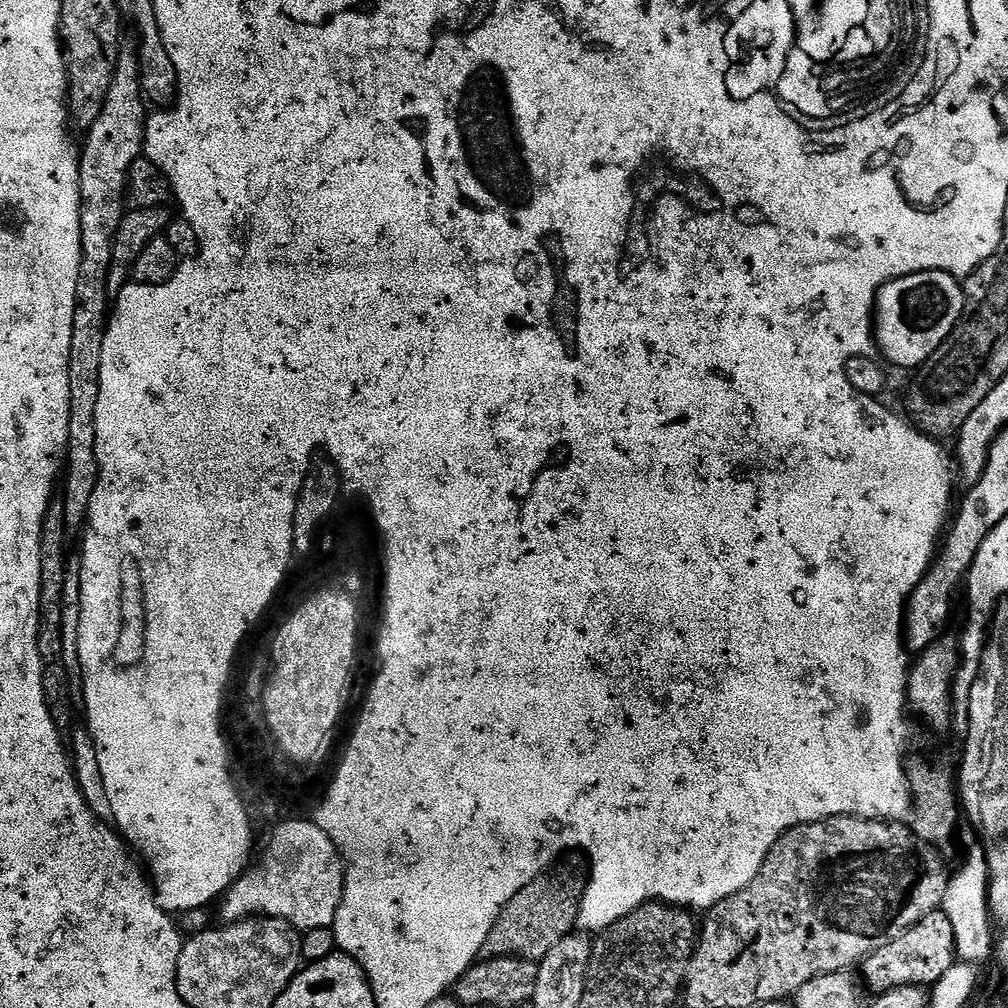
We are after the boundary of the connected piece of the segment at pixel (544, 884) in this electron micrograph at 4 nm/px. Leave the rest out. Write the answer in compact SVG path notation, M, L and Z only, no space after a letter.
M553 866L525 884L514 898L499 909L496 921L487 929L484 938L485 957L523 956L526 960L541 961L562 938L573 935L580 919L580 903L586 880L568 868Z

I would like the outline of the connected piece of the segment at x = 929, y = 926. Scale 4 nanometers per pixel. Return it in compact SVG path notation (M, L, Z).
M937 910L926 914L926 918L922 918L914 926L910 926L910 930L906 930L906 934L902 934L898 938L894 938L894 942L886 942L886 946L882 946L878 950L874 950L858 965L858 971L864 975L864 980L868 983L868 988L872 994L889 992L898 986L931 986L938 982L938 978L942 978L942 974L946 974L946 970L950 970L950 966L957 963L956 943L954 942L954 926L950 926L950 918L946 918L943 910Z

